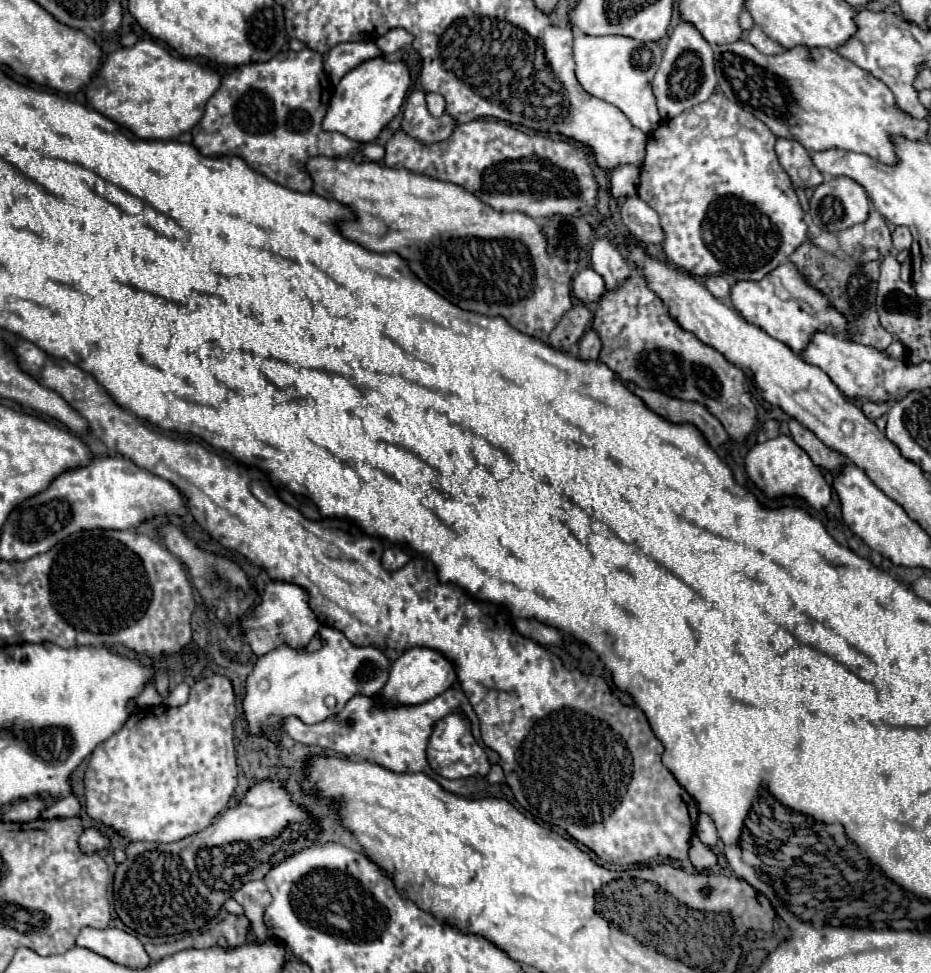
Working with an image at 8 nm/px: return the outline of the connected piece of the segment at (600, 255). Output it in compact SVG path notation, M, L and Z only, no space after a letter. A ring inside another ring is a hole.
M598 238L592 244L592 270L596 270L608 290L622 286L622 282L630 276L630 266L622 252L614 246L610 238Z

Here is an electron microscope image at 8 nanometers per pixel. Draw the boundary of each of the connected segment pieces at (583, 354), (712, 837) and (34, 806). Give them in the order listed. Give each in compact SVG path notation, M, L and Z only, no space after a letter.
M590 328L590 330L582 336L582 340L580 340L580 344L578 344L578 358L582 358L582 360L596 360L598 354L600 354L600 338L598 338L598 334Z
M700 814L698 824L696 824L696 832L698 832L698 838L700 838L706 846L710 846L710 848L718 842L718 834L716 834L714 822L710 820L708 814Z
M40 797L26 798L20 800L18 804L14 804L10 810L6 810L2 814L4 822L32 822L38 820L38 816L42 814L42 810L46 810L46 804Z

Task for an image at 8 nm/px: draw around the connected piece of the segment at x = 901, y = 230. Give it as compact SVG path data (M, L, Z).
M898 226L898 228L892 232L892 244L894 244L894 250L896 250L896 252L908 250L908 248L910 248L910 244L912 244L910 230L908 230L908 228L904 228L904 226Z

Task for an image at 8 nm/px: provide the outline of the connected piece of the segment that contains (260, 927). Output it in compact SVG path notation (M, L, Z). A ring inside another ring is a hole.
M248 882L234 894L234 900L244 906L244 914L250 920L250 930L252 930L254 942L258 942L258 944L266 942L270 938L270 934L268 934L262 918L264 918L266 906L272 902L272 896L270 896L266 884Z

